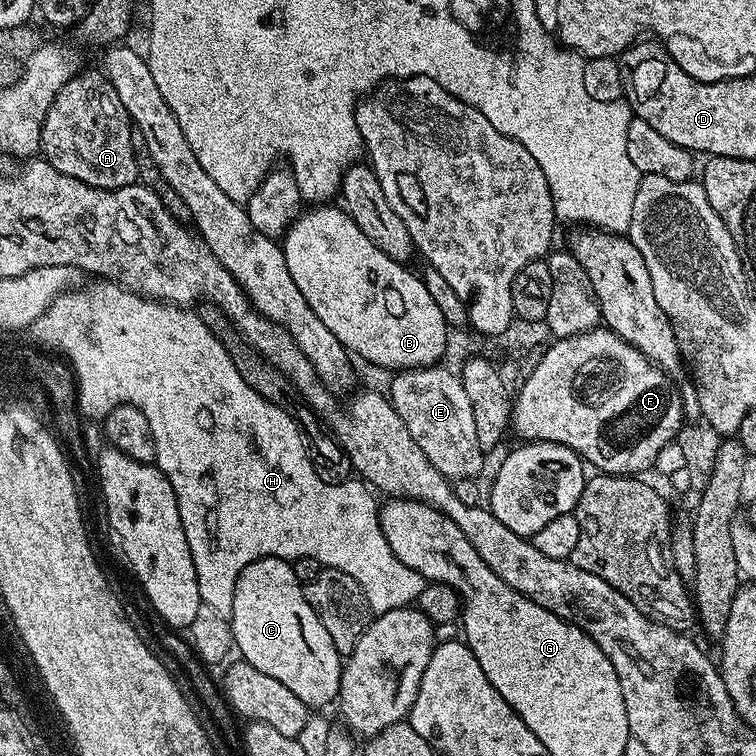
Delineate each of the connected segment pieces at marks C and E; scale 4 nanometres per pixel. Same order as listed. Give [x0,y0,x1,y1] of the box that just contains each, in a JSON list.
[[230,556,342,710],[388,365,486,480]]

